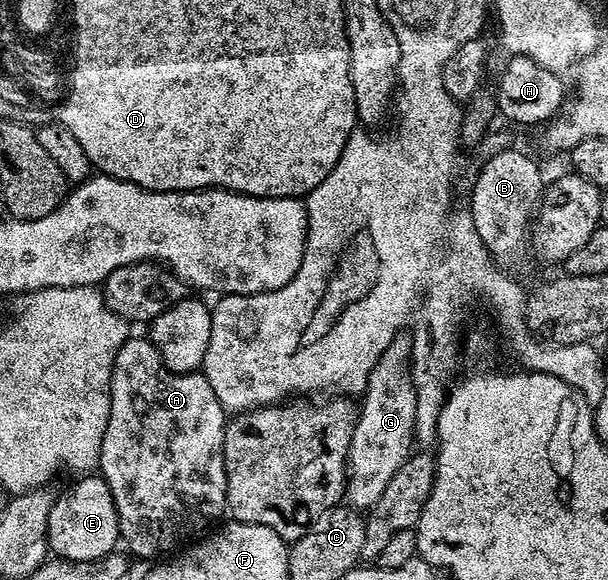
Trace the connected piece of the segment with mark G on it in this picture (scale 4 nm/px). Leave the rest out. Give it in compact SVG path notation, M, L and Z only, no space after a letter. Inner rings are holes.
M410 332L399 333L393 343L385 347L367 377L367 387L361 397L363 405L361 401L347 456L345 501L356 511L372 509L388 486L389 479L407 462L413 452L417 395L414 394L411 378L411 343Z

